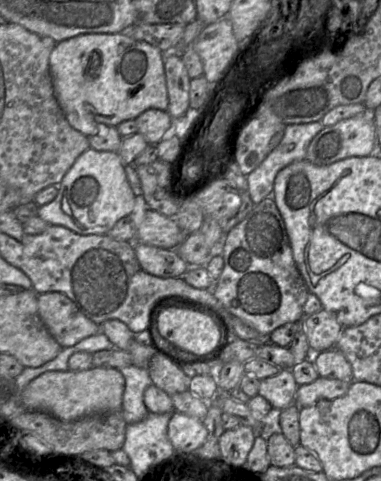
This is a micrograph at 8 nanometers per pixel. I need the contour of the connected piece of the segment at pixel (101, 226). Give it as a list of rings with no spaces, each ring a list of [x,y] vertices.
[[[88,148],[74,162],[58,185],[55,199],[38,207],[37,217],[49,225],[62,226],[80,235],[106,235],[136,205],[125,164],[118,152]]]

